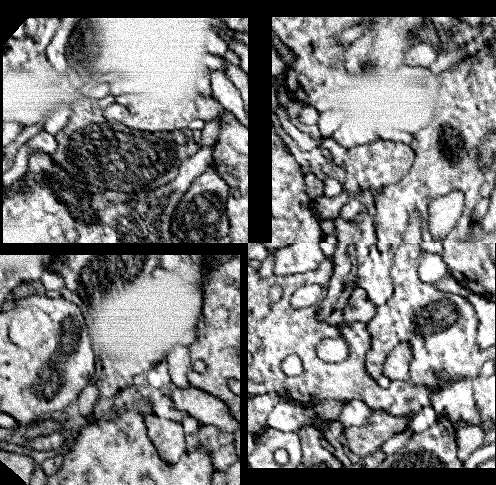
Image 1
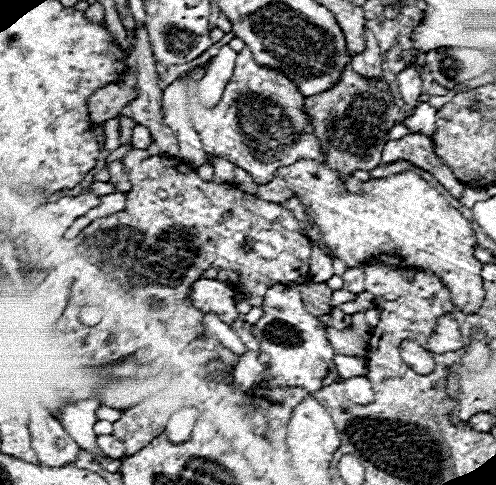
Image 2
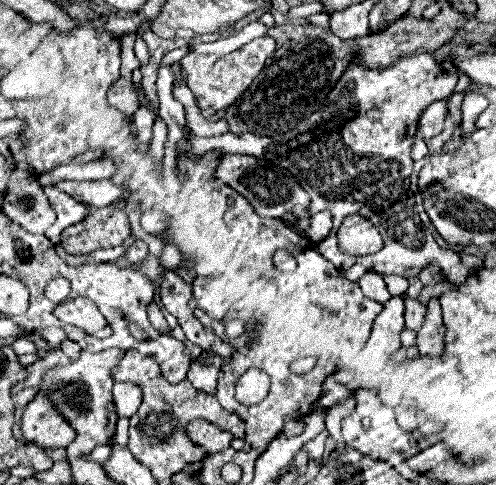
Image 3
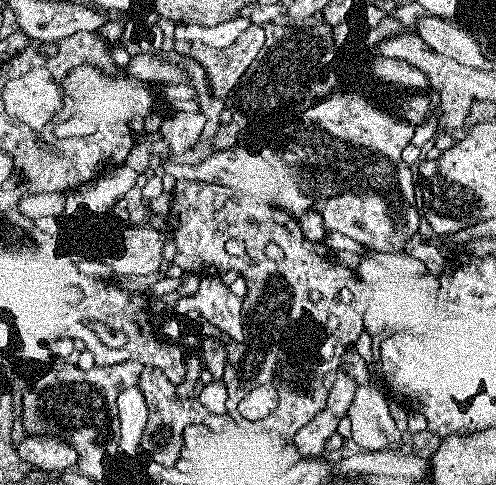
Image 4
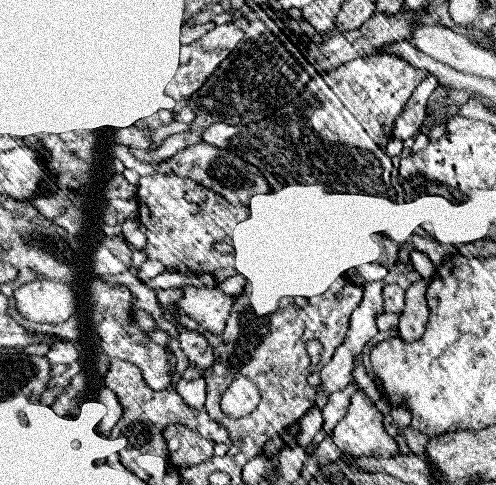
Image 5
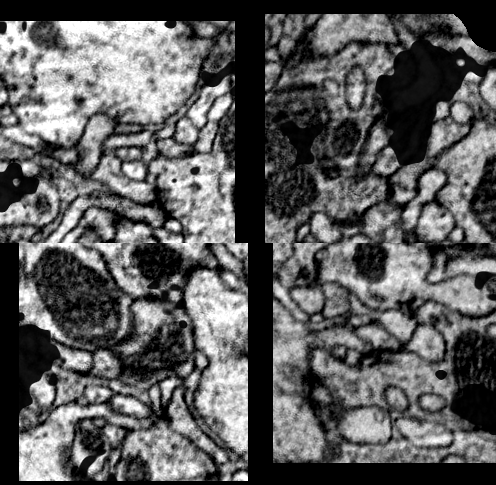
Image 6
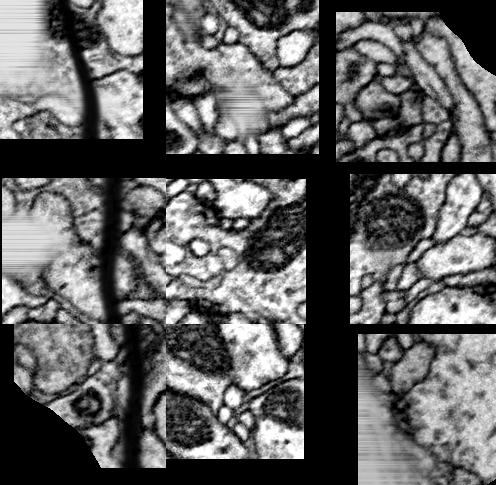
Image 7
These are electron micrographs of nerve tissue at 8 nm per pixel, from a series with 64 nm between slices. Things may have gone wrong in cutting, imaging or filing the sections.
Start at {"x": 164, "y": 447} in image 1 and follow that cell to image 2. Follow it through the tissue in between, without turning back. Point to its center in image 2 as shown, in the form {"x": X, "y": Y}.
{"x": 107, "y": 103}

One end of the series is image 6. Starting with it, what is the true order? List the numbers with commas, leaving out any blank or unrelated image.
6, 2, 7, 4, 5, 3, 1

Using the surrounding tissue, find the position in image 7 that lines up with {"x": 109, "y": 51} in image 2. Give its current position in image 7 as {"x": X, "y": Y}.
{"x": 411, "y": 425}

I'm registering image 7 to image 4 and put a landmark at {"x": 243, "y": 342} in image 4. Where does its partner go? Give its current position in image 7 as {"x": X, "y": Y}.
{"x": 295, "y": 200}

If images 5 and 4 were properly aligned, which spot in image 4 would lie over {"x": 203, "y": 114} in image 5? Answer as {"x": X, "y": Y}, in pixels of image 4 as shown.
{"x": 233, "y": 115}

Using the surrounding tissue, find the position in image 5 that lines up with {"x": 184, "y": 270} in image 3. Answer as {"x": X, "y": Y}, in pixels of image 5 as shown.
{"x": 174, "y": 279}

